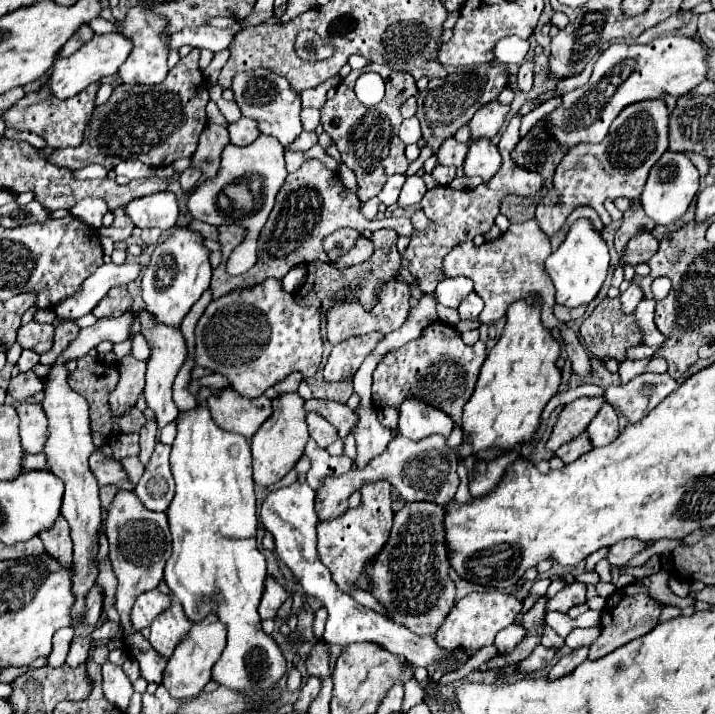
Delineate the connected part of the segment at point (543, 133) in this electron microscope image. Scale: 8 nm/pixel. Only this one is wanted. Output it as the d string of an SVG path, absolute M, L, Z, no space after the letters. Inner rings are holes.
M543 118L523 136L517 146L513 148L511 156L519 166L525 166L527 170L537 170L543 178L545 184L551 186L553 174L561 158L569 152L567 146L559 146L551 132L545 128Z

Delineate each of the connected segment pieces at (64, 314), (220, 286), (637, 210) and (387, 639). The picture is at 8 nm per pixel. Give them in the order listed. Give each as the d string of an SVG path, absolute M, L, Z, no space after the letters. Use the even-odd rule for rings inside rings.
M103 264L83 280L81 290L61 300L53 310L59 318L81 318L89 314L113 286L133 282L139 270L139 264Z
M305 160L299 170L287 176L285 186L279 190L275 206L269 214L269 220L265 222L263 230L259 232L259 248L257 248L257 264L241 274L241 276L229 276L225 266L229 260L229 254L245 240L247 230L237 224L223 224L219 226L221 244L223 244L223 262L217 270L213 270L211 290L213 298L219 298L221 294L227 294L233 288L249 288L257 282L263 282L265 278L283 278L293 266L297 264L309 264L313 260L327 260L323 252L323 240L333 234L339 228L355 228L357 232L367 229L393 228L399 236L411 238L415 232L413 224L405 216L387 216L381 220L365 220L361 214L361 202L359 198L341 182L337 172L331 172L325 168L319 160Z
M633 200L631 210L623 214L623 224L621 224L621 228L615 232L615 250L617 250L619 258L623 258L625 246L627 246L627 242L629 242L629 238L631 238L633 234L637 234L637 230L643 230L643 228L653 230L653 226L655 226L655 224L649 222L649 218L645 218L645 212L641 210L639 202Z
M295 482L293 486L279 488L265 498L261 506L261 520L263 520L265 530L269 530L275 538L277 556L285 562L285 566L289 566L289 570L293 572L293 576L297 578L305 594L315 596L323 604L323 608L329 612L323 638L327 642L335 642L341 646L351 644L351 642L365 642L365 640L377 642L385 646L385 650L399 654L401 658L413 662L413 666L425 666L425 668L439 666L439 668L445 668L445 672L455 672L457 660L455 660L453 650L441 648L433 638L417 638L415 634L405 630L405 626L397 626L387 616L377 614L375 610L367 606L361 606L349 594L339 590L339 586L333 582L331 572L320 562L317 555L319 518L317 518L313 502L315 502L315 490L307 484Z

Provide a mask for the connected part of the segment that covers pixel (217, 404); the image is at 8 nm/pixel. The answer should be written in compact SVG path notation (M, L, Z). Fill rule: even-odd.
M231 386L219 390L219 394L211 394L207 398L207 406L221 428L237 432L247 440L251 440L251 436L273 412L269 398L243 398Z

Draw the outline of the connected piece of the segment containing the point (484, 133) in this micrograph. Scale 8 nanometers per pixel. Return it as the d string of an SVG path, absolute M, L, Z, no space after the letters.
M497 100L489 102L489 104L491 106L483 106L481 110L477 110L477 114L469 122L471 142L475 142L479 138L493 138L501 130L501 126L507 118L507 112L509 112L507 104L499 104Z

